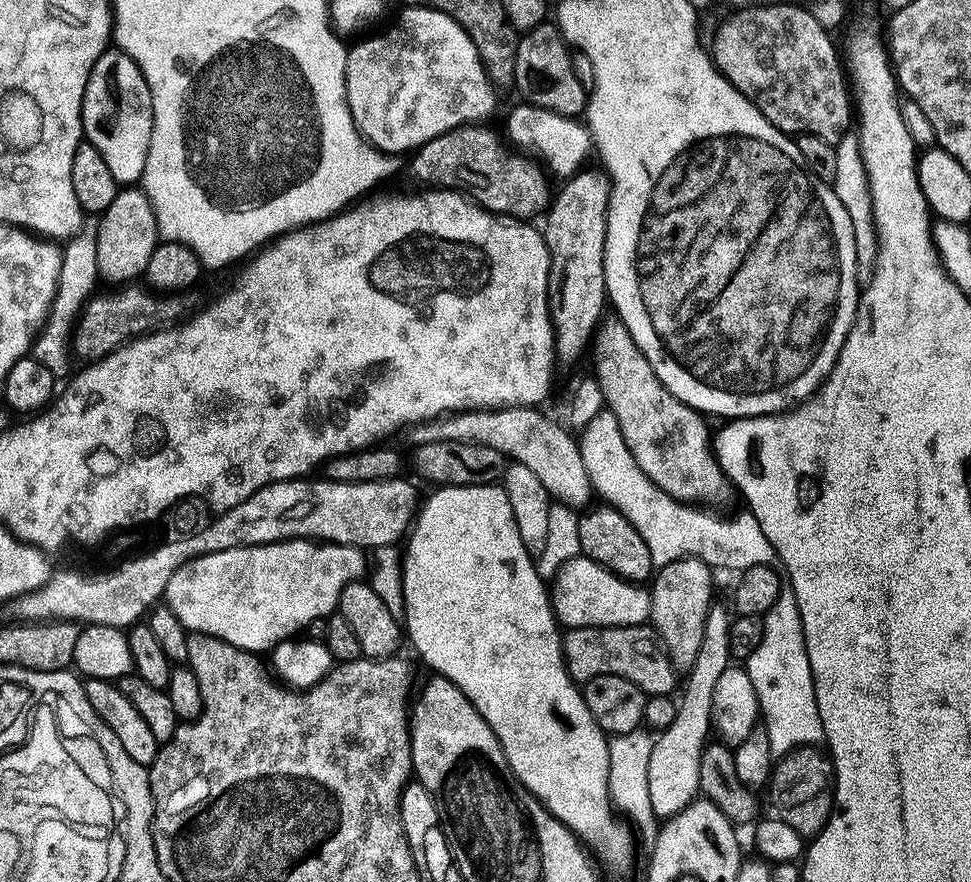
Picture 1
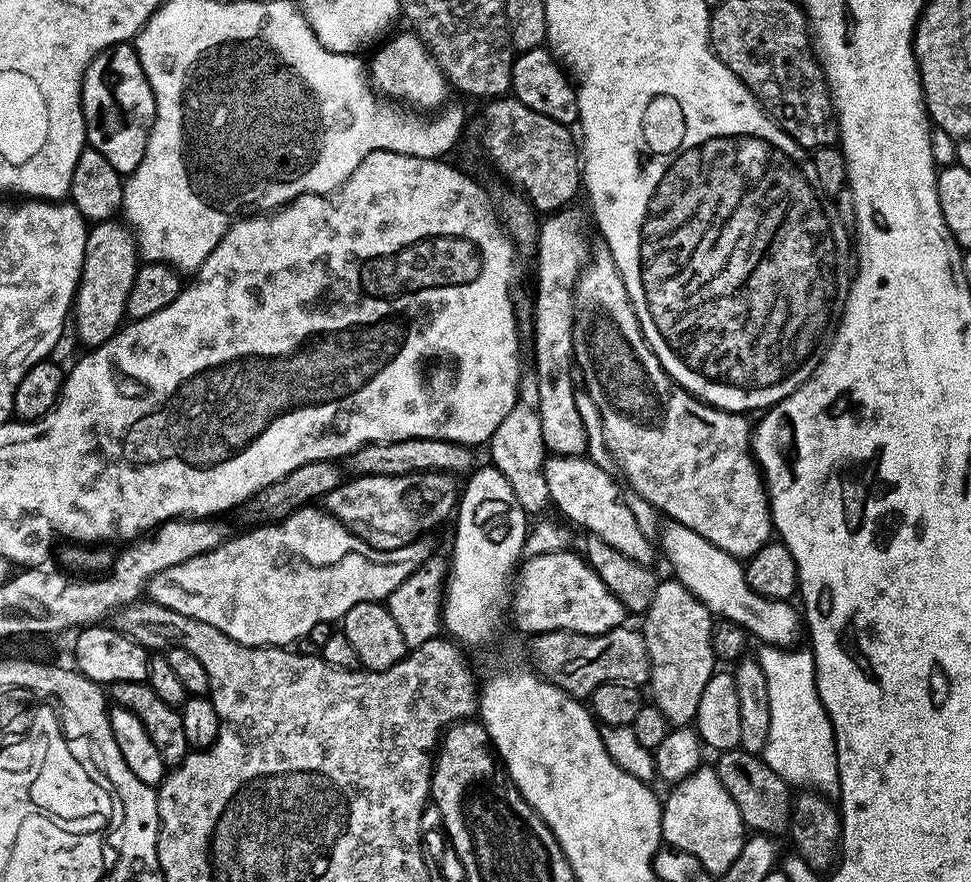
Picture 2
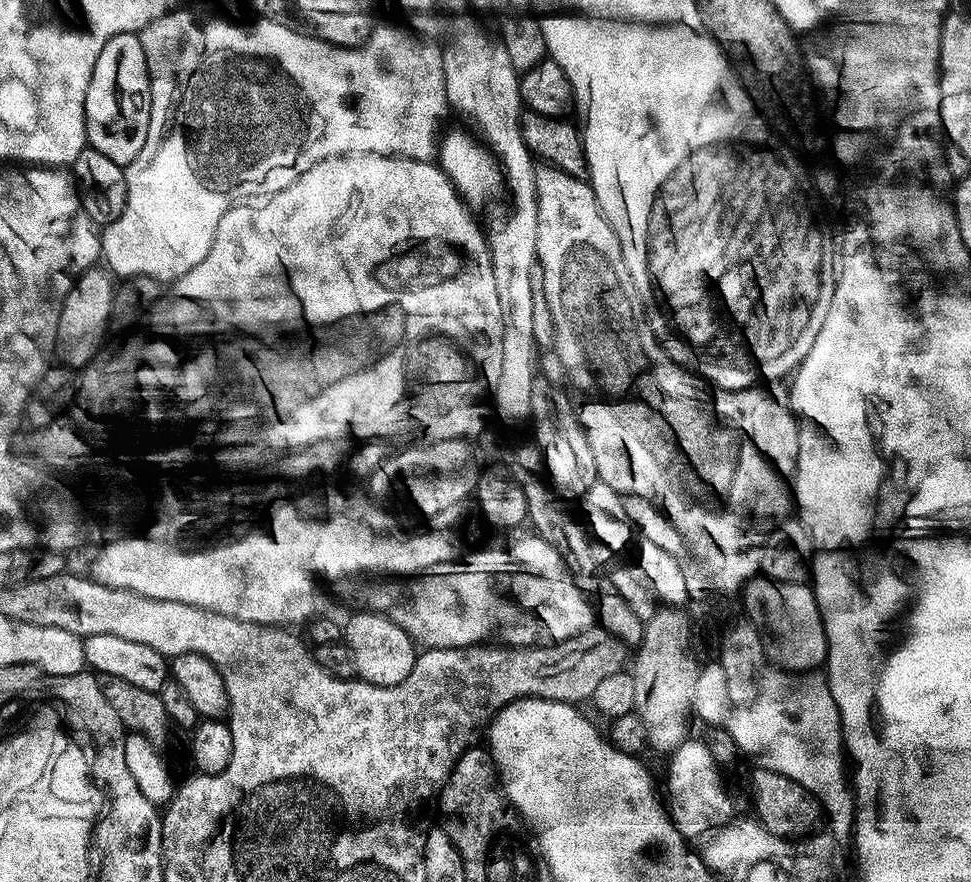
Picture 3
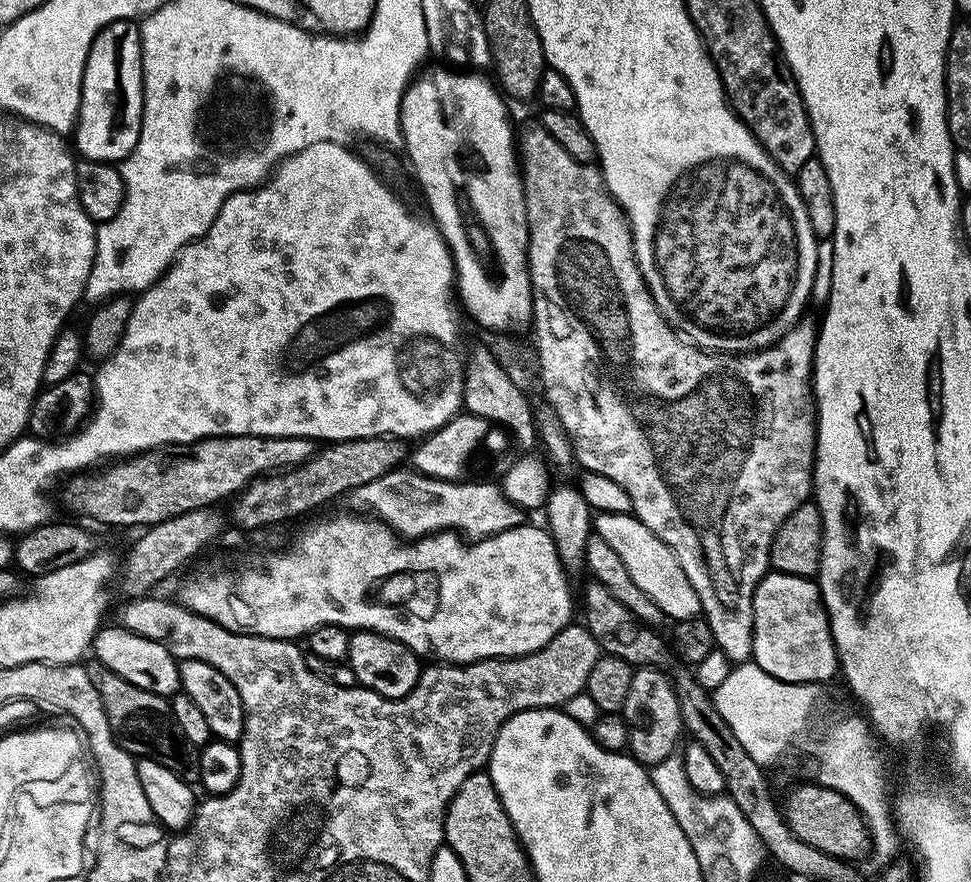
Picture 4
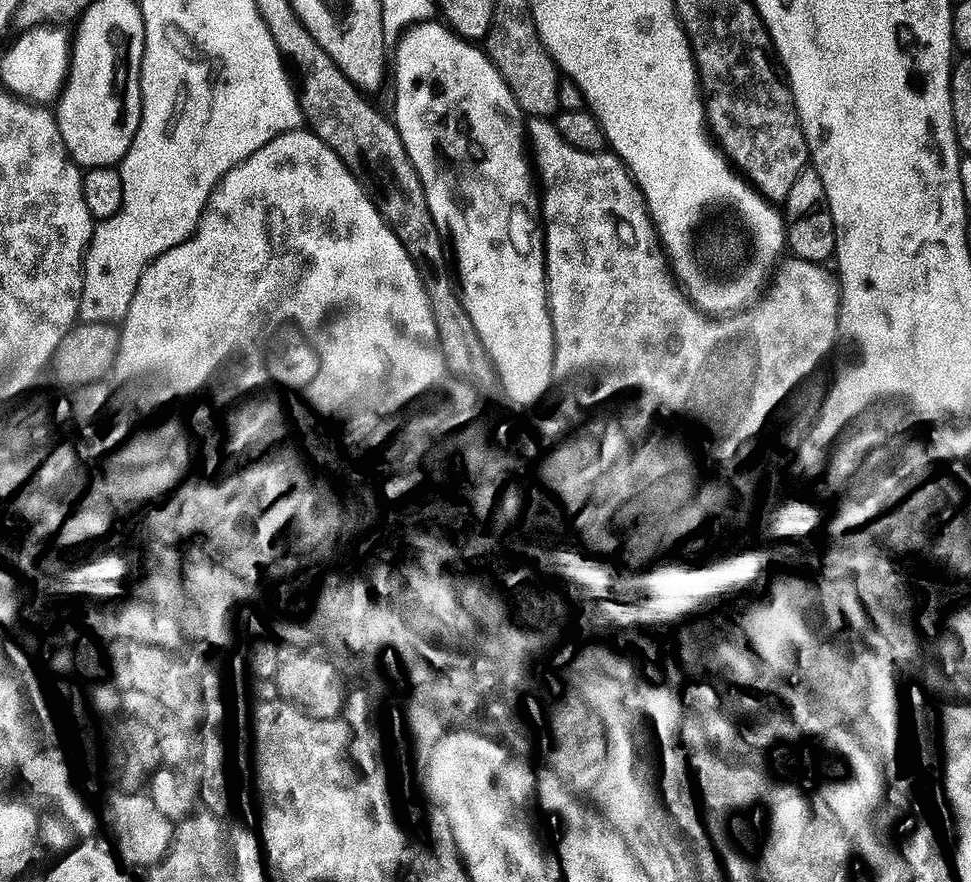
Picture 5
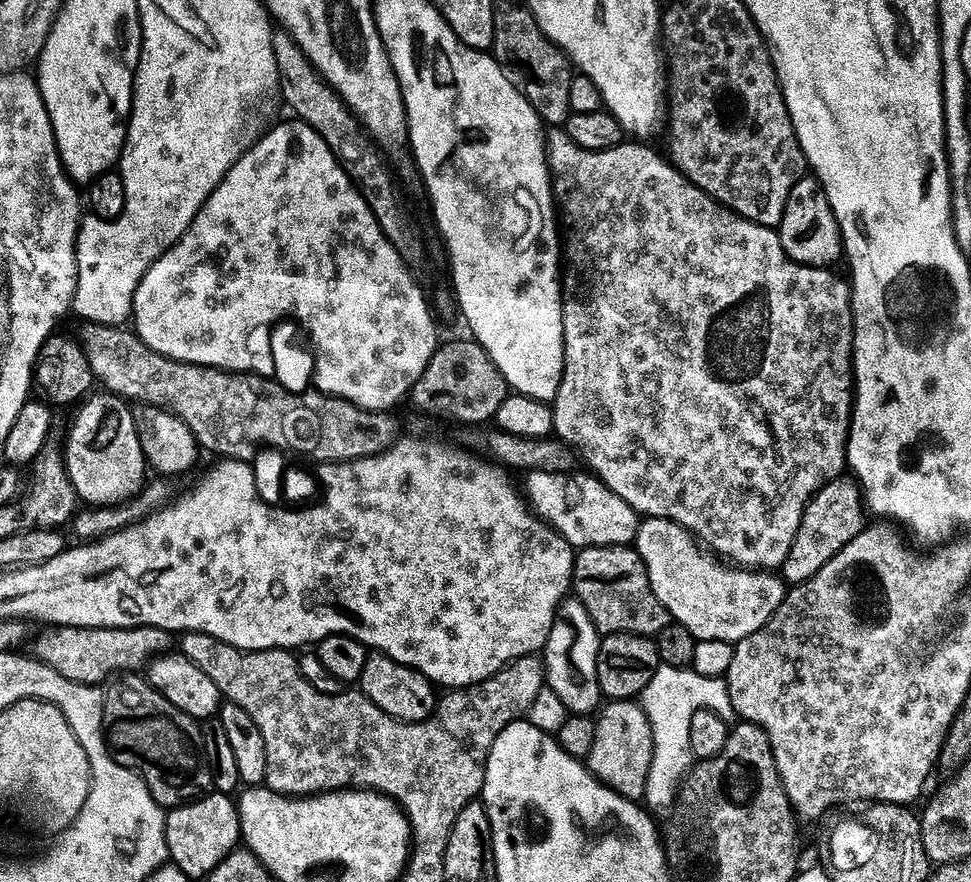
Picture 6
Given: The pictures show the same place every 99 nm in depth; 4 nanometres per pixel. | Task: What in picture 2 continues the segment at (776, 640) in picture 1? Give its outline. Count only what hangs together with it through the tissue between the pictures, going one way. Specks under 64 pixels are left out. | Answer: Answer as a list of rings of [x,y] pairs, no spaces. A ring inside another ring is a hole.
[[[764,646],[759,649],[758,659],[762,670],[766,674],[766,682],[770,686],[770,736],[766,742],[762,753],[762,759],[770,766],[770,770],[774,770],[774,774],[778,774],[778,778],[782,778],[796,790],[811,790],[813,793],[819,793],[825,798],[836,798],[840,795],[840,771],[838,770],[838,750],[836,749],[836,727],[832,724],[831,718],[828,716],[826,706],[822,706],[822,698],[818,694],[818,686],[816,685],[816,657],[811,651],[789,650],[787,648],[773,648]]]

